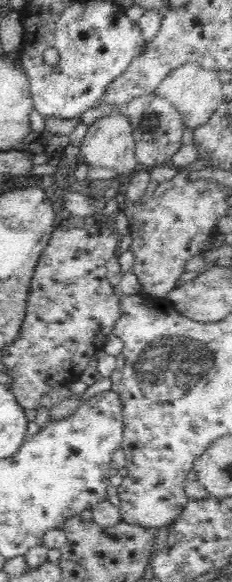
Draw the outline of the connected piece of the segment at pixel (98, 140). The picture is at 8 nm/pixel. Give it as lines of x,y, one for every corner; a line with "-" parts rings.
120,111
99,118
89,125
88,131
80,144
80,154
83,162
89,165
109,168
119,176
129,176
129,174
131,175
141,168
136,159
134,148
135,143
132,140
131,125
128,124
124,114

